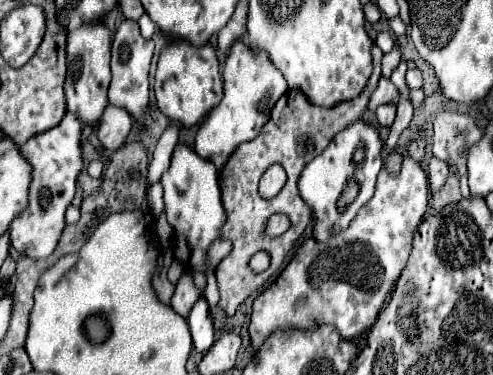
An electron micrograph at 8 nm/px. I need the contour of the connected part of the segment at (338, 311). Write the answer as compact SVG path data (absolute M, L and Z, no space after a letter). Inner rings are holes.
M405 158L397 178L379 172L373 198L361 208L349 228L331 234L327 242L307 238L275 284L255 298L249 322L253 348L257 350L277 328L313 328L317 322L323 322L335 326L349 340L369 330L385 306L401 268L405 268L413 232L427 210L427 200L429 182L417 160Z

